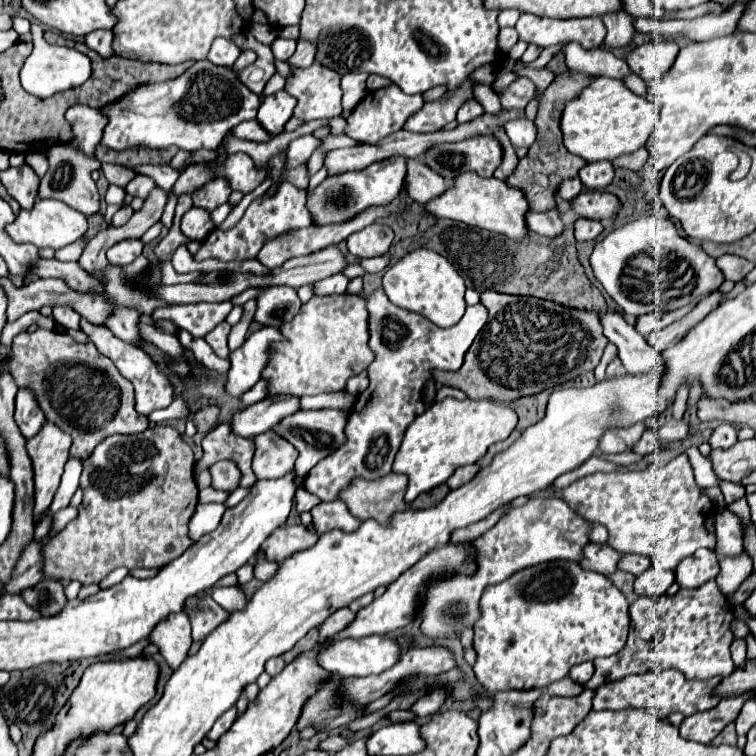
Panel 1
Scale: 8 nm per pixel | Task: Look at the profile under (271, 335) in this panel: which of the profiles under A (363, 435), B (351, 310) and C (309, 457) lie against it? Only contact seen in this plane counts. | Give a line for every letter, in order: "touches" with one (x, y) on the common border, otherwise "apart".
A: apart
B: touches (271, 349)
C: apart

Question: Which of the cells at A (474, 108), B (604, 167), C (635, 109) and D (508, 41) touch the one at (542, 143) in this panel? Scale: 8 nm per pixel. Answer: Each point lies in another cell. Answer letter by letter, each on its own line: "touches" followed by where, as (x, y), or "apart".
A: apart
B: touches (580, 169)
C: touches (562, 130)
D: apart

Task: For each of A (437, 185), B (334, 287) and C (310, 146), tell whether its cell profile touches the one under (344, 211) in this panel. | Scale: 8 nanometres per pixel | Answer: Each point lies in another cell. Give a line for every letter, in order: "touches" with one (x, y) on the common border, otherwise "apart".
A: touches (406, 173)
B: apart
C: apart

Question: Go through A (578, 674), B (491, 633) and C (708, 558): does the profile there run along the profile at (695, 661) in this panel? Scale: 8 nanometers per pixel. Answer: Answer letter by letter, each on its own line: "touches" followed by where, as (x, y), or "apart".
A: touches (593, 673)
B: touches (627, 636)
C: touches (700, 586)

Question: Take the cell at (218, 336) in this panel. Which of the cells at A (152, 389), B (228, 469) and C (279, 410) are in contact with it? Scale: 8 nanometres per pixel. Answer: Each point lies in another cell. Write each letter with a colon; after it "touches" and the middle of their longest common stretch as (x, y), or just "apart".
A: apart
B: apart
C: apart

